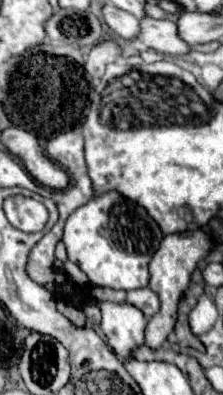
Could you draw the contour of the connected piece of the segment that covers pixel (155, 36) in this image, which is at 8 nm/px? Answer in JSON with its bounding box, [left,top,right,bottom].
[140,16,190,54]

